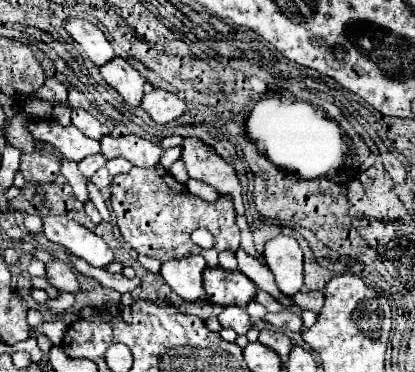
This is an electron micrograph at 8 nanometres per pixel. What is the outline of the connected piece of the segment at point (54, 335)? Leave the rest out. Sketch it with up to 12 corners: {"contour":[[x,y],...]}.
{"contour":[[62,320],[40,322],[30,328],[30,338],[48,336],[52,344],[60,344],[66,332]]}

